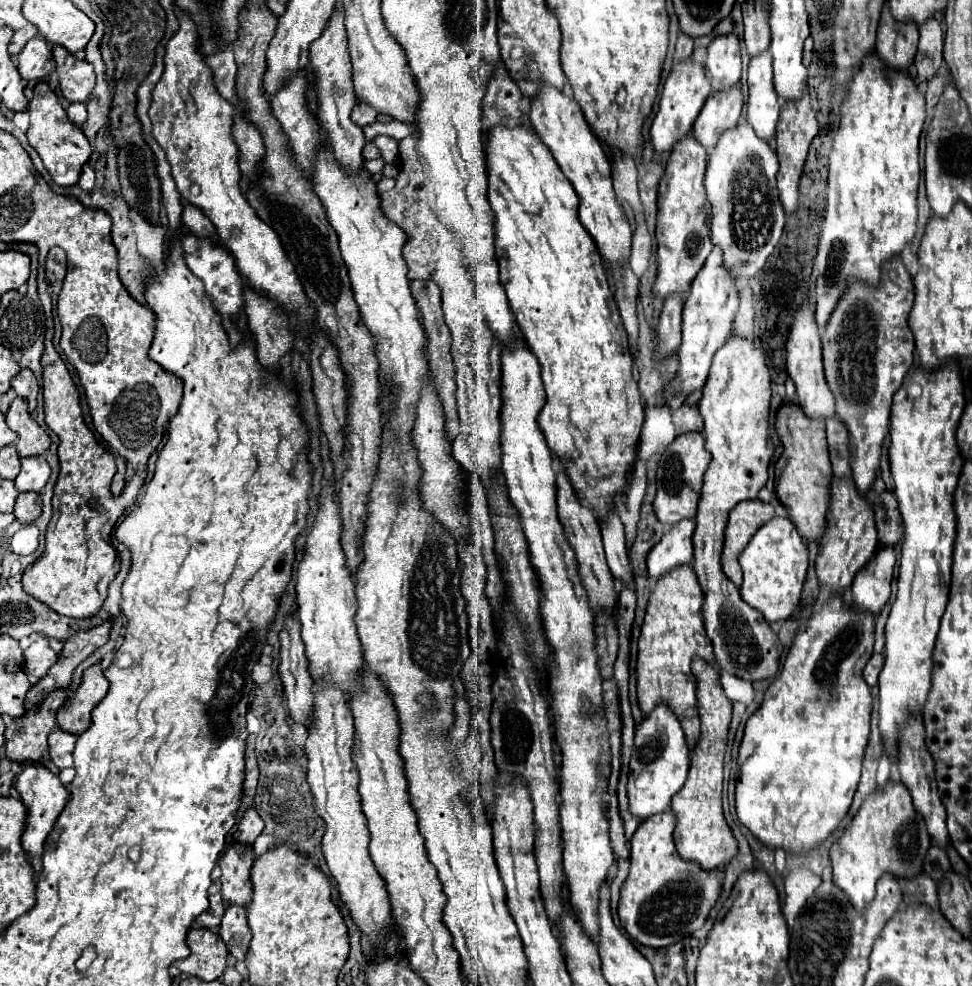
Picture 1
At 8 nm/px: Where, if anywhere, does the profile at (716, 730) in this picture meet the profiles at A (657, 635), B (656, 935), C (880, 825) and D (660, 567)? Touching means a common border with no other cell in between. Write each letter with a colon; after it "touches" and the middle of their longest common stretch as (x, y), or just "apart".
A: touches (696, 695)
B: touches (678, 851)
C: apart
D: apart

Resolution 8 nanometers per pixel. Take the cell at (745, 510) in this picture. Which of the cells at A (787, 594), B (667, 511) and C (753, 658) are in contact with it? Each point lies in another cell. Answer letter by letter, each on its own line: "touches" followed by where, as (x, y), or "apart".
A: touches (746, 545)
B: apart
C: touches (723, 542)

